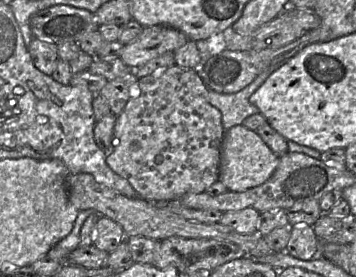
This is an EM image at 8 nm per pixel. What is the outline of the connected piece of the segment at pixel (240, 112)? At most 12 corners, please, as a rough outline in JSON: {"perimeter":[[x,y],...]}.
{"perimeter":[[284,62],[260,73],[236,93],[207,88],[207,100],[221,112],[228,131],[259,113],[250,96]]}

